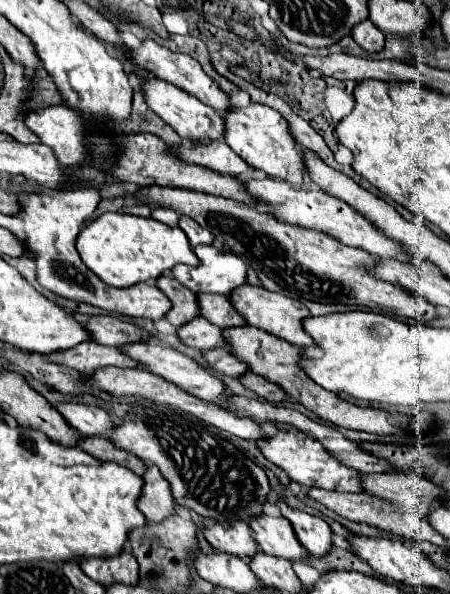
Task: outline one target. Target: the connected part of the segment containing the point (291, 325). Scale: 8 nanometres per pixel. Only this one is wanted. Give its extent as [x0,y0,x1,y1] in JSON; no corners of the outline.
[229,283,313,347]

